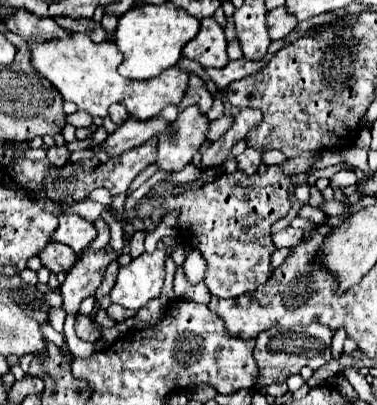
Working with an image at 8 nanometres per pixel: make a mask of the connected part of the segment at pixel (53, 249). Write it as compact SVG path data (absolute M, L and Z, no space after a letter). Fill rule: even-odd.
M48 242L48 246L38 254L42 264L50 270L50 272L60 272L60 270L68 270L72 268L76 254L72 252L72 248L68 248L66 244L60 242Z

